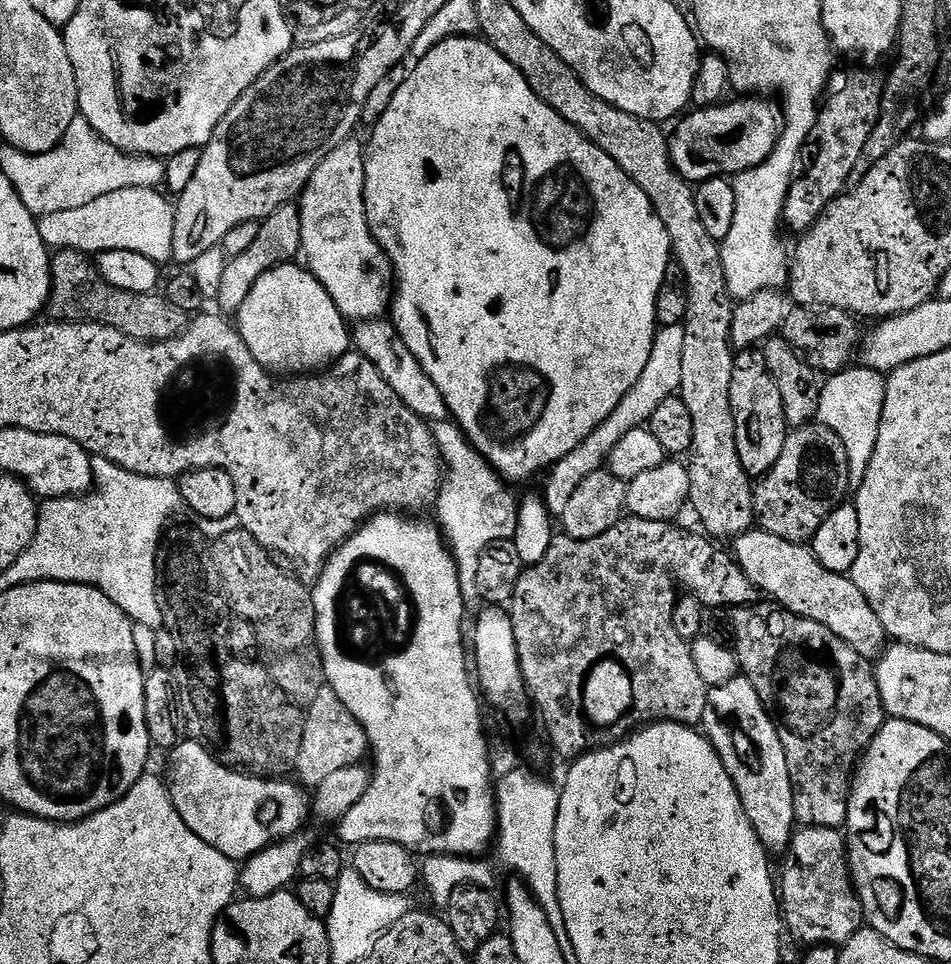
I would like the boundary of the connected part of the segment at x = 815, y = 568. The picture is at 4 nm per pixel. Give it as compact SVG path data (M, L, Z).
M763 530L744 532L735 537L734 544L734 559L746 578L750 578L765 597L771 598L781 608L825 624L831 632L838 634L838 638L853 646L885 643L882 622L878 622L878 614L874 614L862 590L854 586L851 575L826 570L811 547L786 542L786 538L778 538Z

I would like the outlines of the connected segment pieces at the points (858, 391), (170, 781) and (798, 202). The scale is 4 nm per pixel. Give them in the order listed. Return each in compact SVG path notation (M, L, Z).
M849 366L842 372L829 375L820 389L819 423L825 424L834 430L834 434L838 434L838 438L842 438L853 481L859 482L870 466L870 458L878 442L878 426L887 385L885 373L863 366Z
M184 738L180 744L171 749L168 760L168 776L166 783L168 793L174 802L174 810L214 850L226 854L226 858L243 862L255 852L260 852L264 848L269 848L271 844L278 840L285 840L301 831L304 819L310 816L310 804L304 800L304 791L297 783L291 784L288 778L265 778L253 776L247 772L239 771L228 767L227 764L220 763L207 748L198 740Z
M872 70L866 71L870 72L850 73L844 80L844 89L832 97L829 95L816 113L816 125L800 151L800 161L784 203L783 223L787 227L789 224L796 234L807 232L813 222L824 215L826 206L849 187L850 174L854 166L858 166L858 158L862 158L862 150L870 134L874 134L874 126L878 126L885 81Z

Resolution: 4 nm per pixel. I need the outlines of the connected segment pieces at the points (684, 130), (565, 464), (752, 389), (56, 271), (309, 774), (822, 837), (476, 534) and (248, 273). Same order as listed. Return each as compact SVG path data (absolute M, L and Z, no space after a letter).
M764 98L736 99L740 100L732 100L729 104L720 102L715 107L689 111L675 125L676 133L671 133L670 147L672 165L677 172L687 173L687 168L692 164L692 156L752 156L751 163L760 164L772 153L782 131L777 109L775 112Z
M683 327L660 328L654 338L654 346L650 350L650 362L646 362L646 370L642 370L642 378L638 378L638 382L634 382L634 386L626 394L626 398L622 398L622 402L618 402L618 406L614 406L614 414L610 414L610 418L606 418L606 422L599 424L573 452L566 454L566 458L562 458L557 464L552 465L547 473L549 476L548 481L544 484L544 492L542 491L542 499L548 505L549 513L562 513L574 490L578 488L578 484L587 475L603 469L606 457L612 452L612 448L630 430L645 427L649 418L654 414L654 410L658 410L660 403L666 402L666 398L670 398L679 389L682 378L680 363L682 362L683 341Z
M763 351L735 353L734 370L730 378L730 402L736 427L738 458L749 477L764 476L774 466L774 462L778 462L778 454L782 454L782 446L790 429L782 410L782 397L778 394L778 386L774 386L774 378L766 366Z
M72 248L59 249L51 257L52 261L52 289L48 295L46 312L53 321L71 322L73 324L105 324L122 334L135 340L155 342L169 340L180 335L190 323L189 313L183 312L169 302L164 294L147 292L134 294L130 290L118 290L118 286L110 286L106 278L96 269L96 261L87 252L75 252Z
M320 688L306 708L302 750L298 750L298 762L294 769L295 775L300 775L299 783L304 786L309 784L308 788L314 790L326 777L334 774L334 770L361 763L369 752L368 735L365 734L364 727L357 722L356 716L350 714L346 706L342 706L342 698L338 698L332 688Z
M801 827L799 831L793 835L792 845L788 847L786 855L783 857L784 873L779 873L778 876L778 899L782 905L782 924L788 932L796 940L801 940L804 946L811 946L813 944L835 944L843 946L847 940L859 932L861 928L865 927L866 921L864 919L864 907L860 905L860 896L856 893L856 886L852 883L852 869L848 867L848 846L846 843L846 836L839 828L805 828Z
M451 419L438 420L431 425L434 442L440 451L440 459L444 466L444 483L440 485L440 496L436 499L434 513L438 519L438 527L444 533L445 541L450 545L452 556L456 559L456 569L460 575L460 589L465 601L472 602L477 599L476 579L478 578L478 558L482 550L495 540L510 540L515 534L515 524L518 521L518 496L511 492L503 476L498 475L489 466L482 454L465 436L464 432Z
M295 203L283 204L274 210L264 220L260 221L258 239L242 254L231 257L227 261L223 271L222 284L219 287L215 303L224 308L239 310L242 302L250 298L250 290L254 290L254 282L262 278L271 268L277 268L280 264L295 261L301 255L300 243L302 242L302 222L300 210Z

